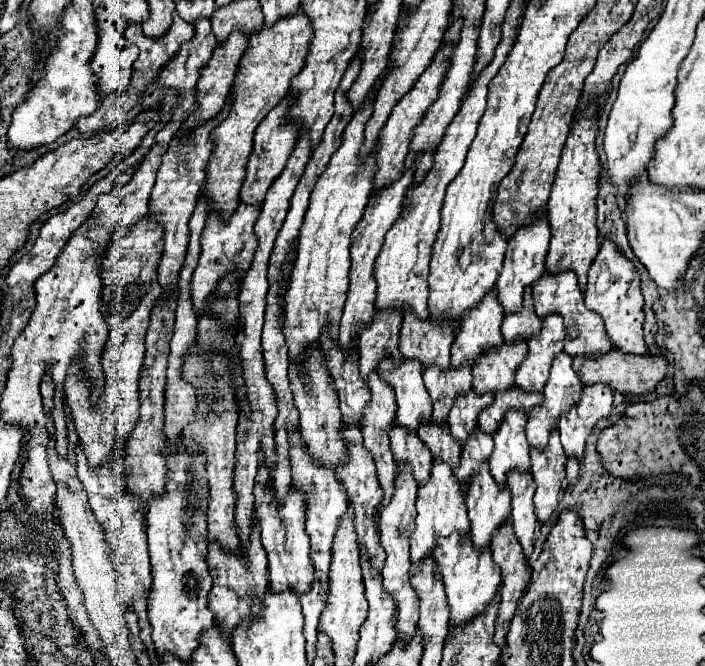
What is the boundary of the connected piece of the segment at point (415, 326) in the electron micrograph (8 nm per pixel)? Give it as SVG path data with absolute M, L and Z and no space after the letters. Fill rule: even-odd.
M407 313L399 335L399 351L407 361L419 361L423 367L437 365L445 371L451 363L453 339L455 333L447 323L433 325L431 319L419 321L415 315Z

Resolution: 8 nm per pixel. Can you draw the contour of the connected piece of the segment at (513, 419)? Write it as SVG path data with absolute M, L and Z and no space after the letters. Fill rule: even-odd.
M509 411L493 435L495 449L489 459L489 469L499 487L507 485L509 471L529 471L529 443L525 437L527 415L521 411Z

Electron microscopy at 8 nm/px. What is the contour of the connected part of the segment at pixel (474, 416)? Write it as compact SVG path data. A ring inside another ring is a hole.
M469 391L467 395L461 395L449 415L449 431L451 437L455 437L461 445L467 443L467 439L473 435L479 419L479 411L489 407L493 403L495 395L475 395Z

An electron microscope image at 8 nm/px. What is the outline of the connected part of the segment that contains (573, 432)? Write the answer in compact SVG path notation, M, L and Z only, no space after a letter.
M605 385L585 387L579 403L559 419L561 445L567 457L583 461L587 437L601 419L609 419L613 409L613 393Z

